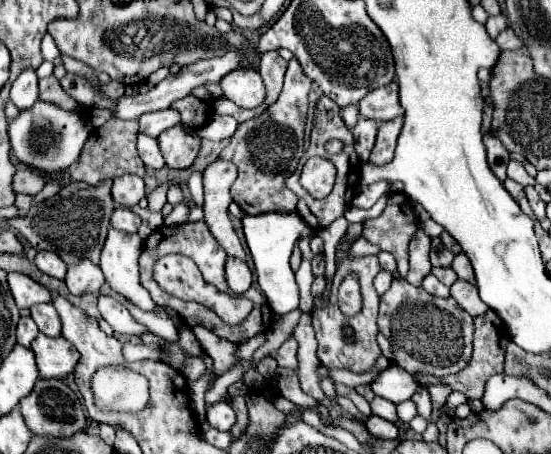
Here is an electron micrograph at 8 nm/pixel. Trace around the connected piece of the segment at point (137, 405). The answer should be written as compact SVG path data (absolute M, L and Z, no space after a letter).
M109 365L95 371L91 393L101 411L137 413L149 401L149 383L141 373L129 367Z

